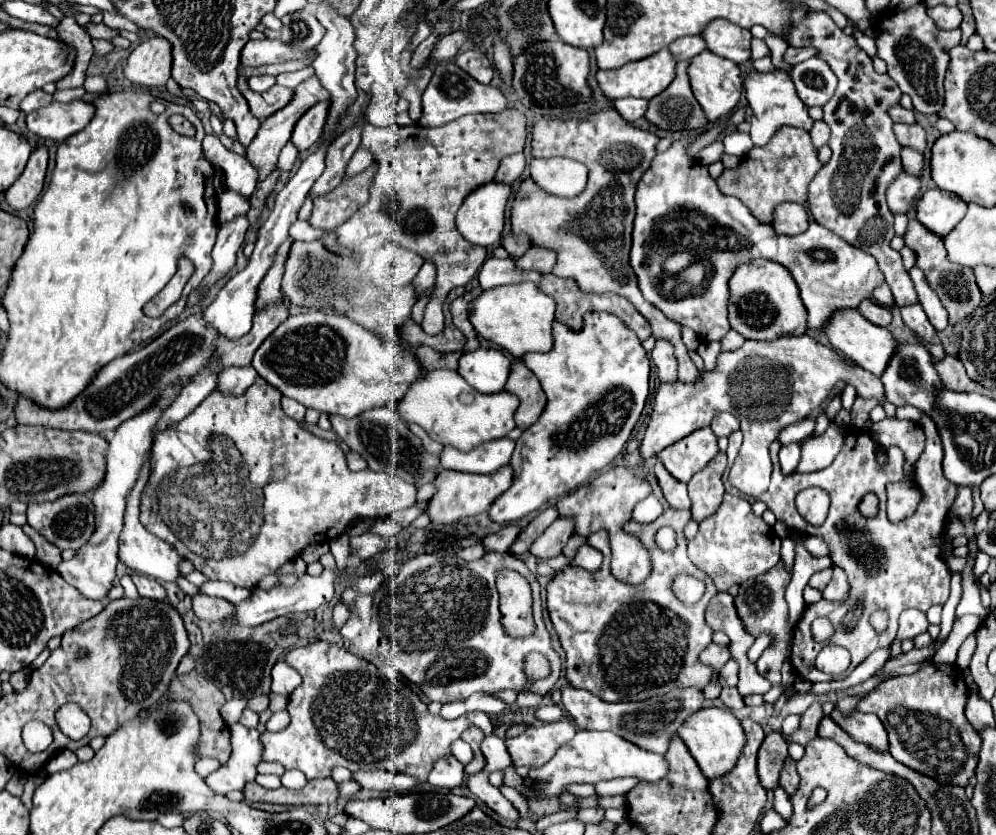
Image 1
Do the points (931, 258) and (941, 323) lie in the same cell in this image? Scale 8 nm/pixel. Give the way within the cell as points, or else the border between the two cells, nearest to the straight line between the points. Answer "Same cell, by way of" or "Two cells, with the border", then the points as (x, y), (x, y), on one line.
Two cells, with the border (915, 266), (922, 269), (924, 275), (927, 277), (930, 287), (938, 294), (940, 301), (944, 304), (944, 307), (946, 308), (948, 314), (949, 324)

